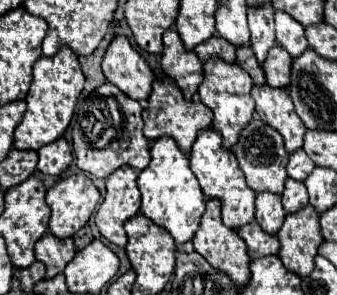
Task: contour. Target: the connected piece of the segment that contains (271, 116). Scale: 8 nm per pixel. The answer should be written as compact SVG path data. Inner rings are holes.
M262 85L262 89L258 87L252 89L252 97L256 101L258 117L282 135L286 151L288 153L298 151L302 147L306 127L302 125L302 119L298 119L288 91L270 89L268 85Z

